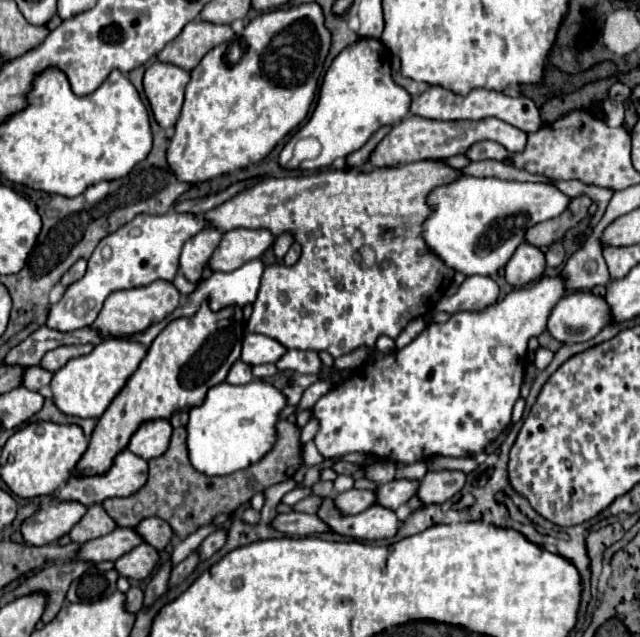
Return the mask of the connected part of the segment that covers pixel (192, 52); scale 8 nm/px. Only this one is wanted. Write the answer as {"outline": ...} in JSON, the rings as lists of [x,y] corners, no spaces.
{"outline":[[[196,19],[188,23],[184,31],[158,53],[158,59],[164,63],[178,65],[186,71],[192,71],[212,47],[232,37],[234,31],[230,25],[216,25]]]}

